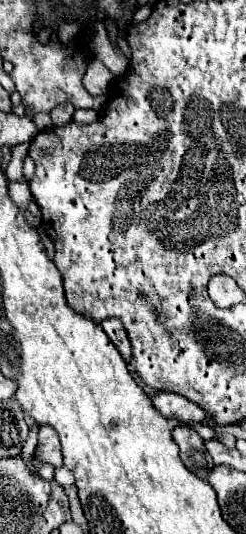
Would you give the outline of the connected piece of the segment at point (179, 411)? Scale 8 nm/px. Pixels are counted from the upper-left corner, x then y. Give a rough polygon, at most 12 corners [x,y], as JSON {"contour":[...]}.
{"contour":[[161,391],[153,405],[167,419],[201,423],[207,413],[177,393]]}

